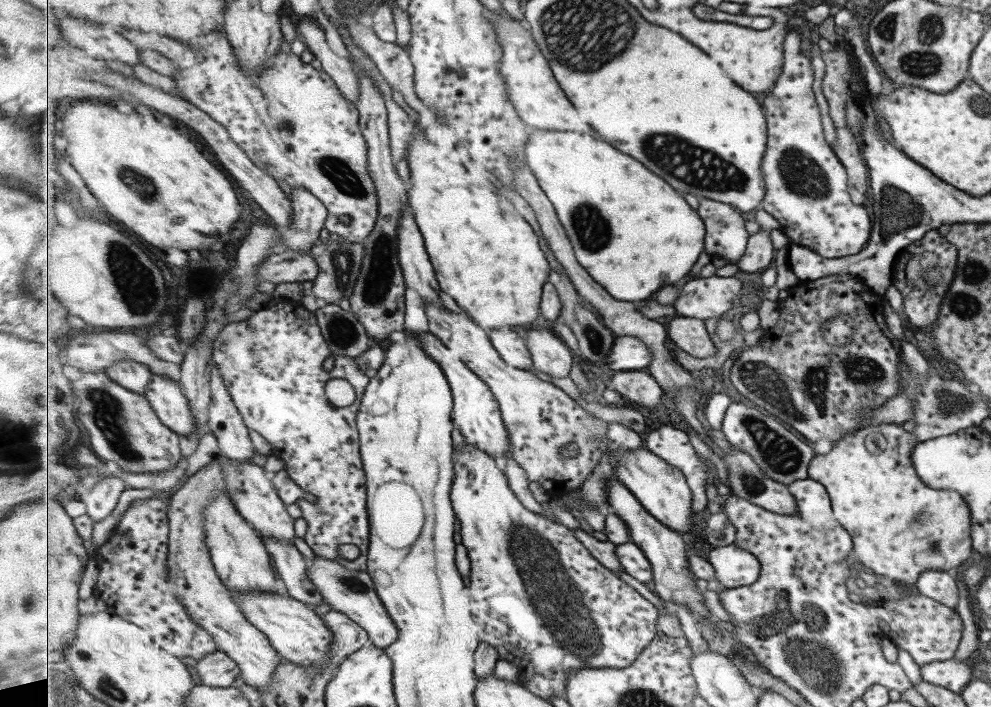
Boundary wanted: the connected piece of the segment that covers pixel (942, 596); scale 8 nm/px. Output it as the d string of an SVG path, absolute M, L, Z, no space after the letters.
M927 569L920 572L914 584L921 596L926 596L948 606L951 609L957 604L957 586L952 572Z

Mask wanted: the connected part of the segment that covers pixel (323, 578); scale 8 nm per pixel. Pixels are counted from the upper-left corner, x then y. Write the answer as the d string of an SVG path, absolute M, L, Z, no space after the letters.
M317 555L308 561L308 577L316 589L323 595L324 601L333 611L345 613L351 620L360 624L368 633L371 641L378 648L389 648L401 638L395 620L385 608L384 601L376 591L376 583L368 572L350 571L340 560L331 560Z

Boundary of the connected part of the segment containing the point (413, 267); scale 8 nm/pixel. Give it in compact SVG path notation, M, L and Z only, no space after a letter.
M411 209L404 214L401 218L399 237L400 263L404 269L406 284L408 288L417 290L425 303L443 307L443 302L439 298L440 282L427 252L424 236Z

